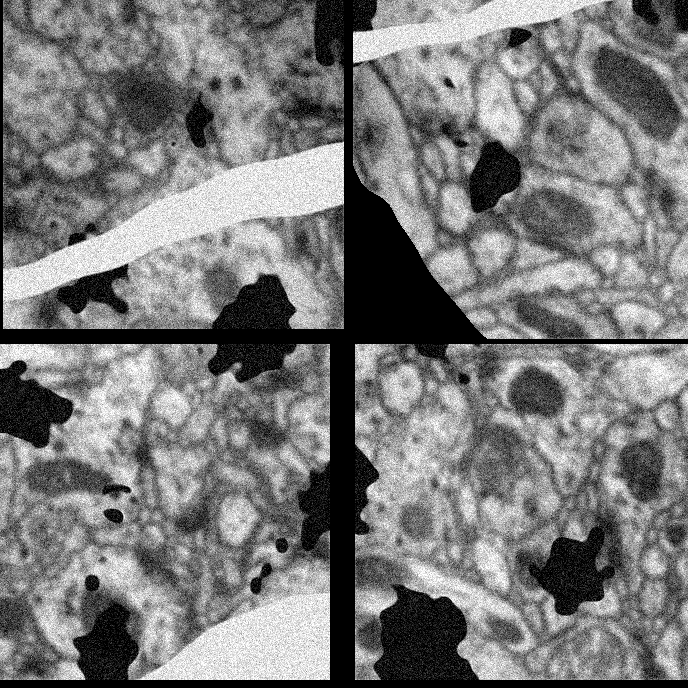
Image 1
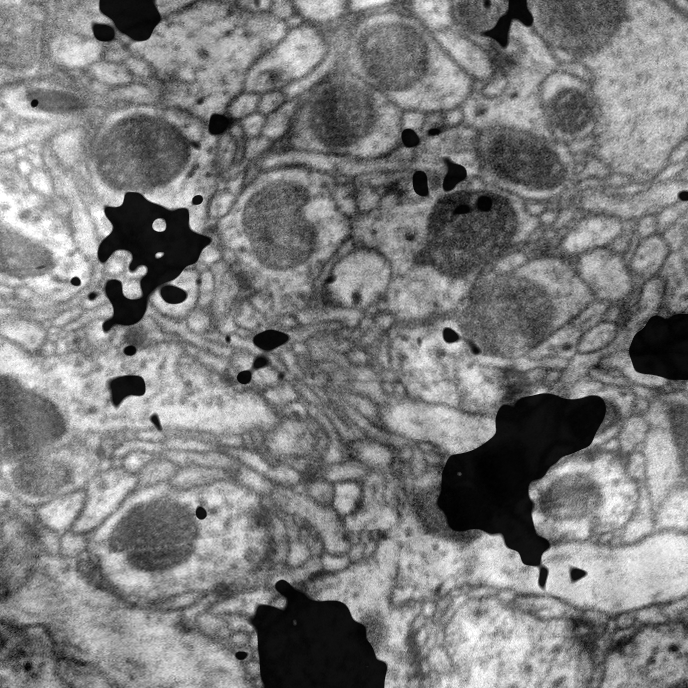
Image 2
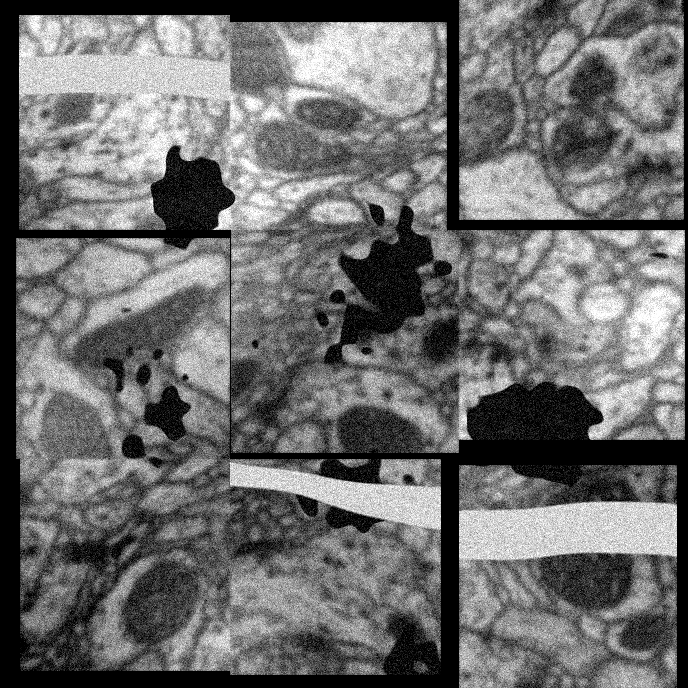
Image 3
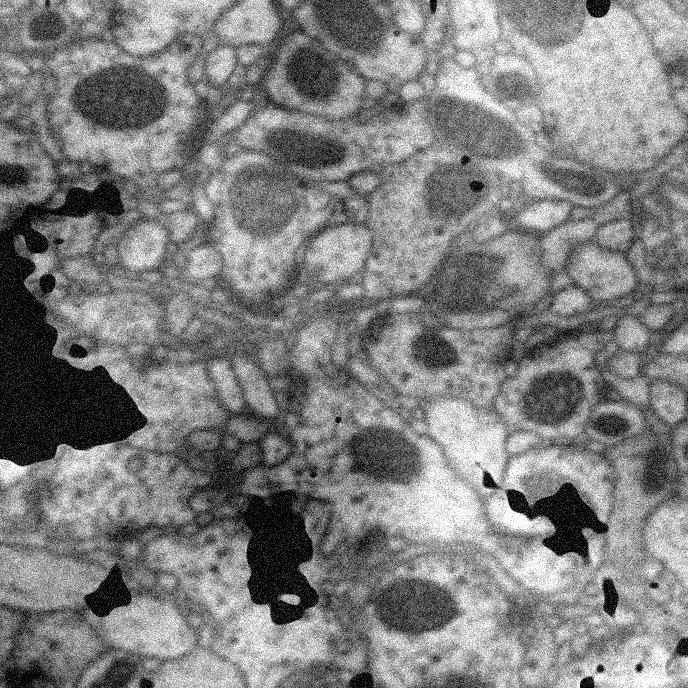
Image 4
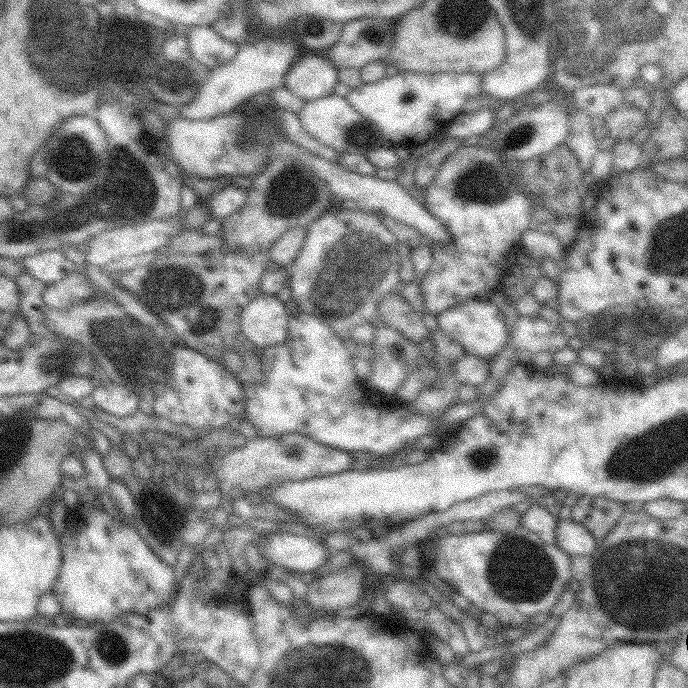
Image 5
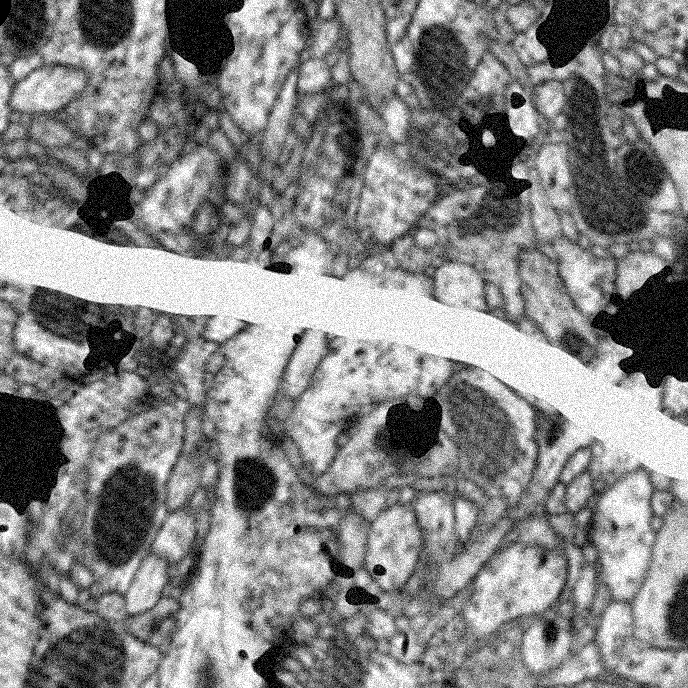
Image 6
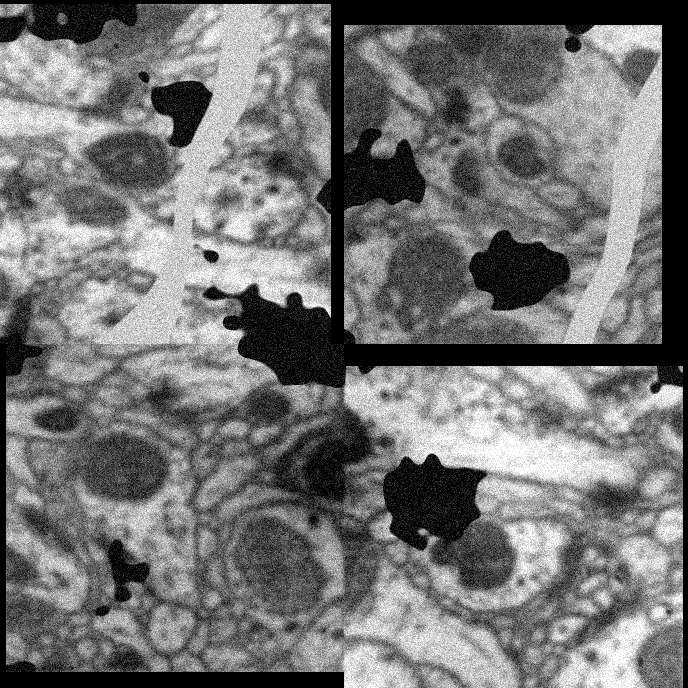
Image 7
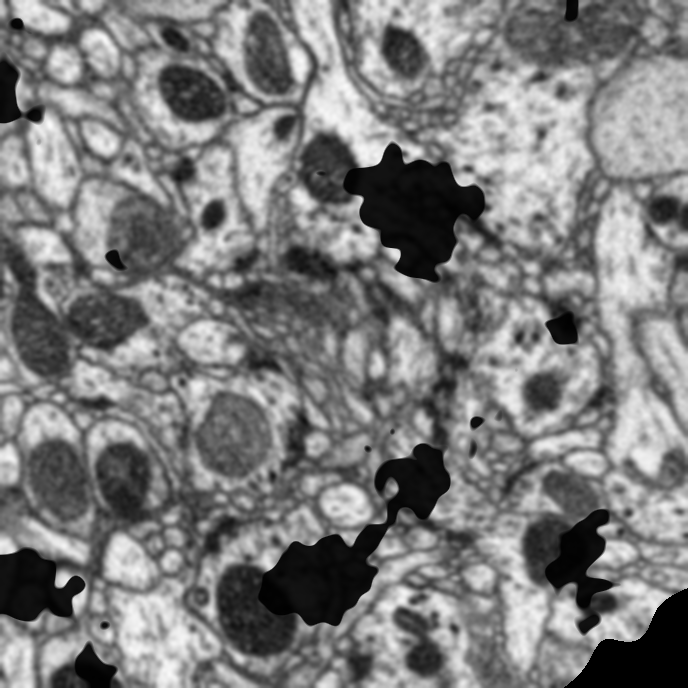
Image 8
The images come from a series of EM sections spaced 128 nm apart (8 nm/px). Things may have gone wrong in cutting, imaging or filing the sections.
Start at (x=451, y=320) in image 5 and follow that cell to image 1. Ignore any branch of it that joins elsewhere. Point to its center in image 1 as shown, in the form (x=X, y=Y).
(x=239, y=519)

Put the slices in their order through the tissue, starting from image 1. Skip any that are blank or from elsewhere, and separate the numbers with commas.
1, 4, 8, 2, 7, 5, 6, 3

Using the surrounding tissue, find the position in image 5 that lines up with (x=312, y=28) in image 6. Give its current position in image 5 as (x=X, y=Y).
(x=85, y=499)

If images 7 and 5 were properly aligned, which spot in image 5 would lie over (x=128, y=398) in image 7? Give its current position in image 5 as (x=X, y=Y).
(x=478, y=120)

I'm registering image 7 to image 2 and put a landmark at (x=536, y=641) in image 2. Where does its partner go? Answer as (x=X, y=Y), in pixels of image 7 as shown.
(x=206, y=332)

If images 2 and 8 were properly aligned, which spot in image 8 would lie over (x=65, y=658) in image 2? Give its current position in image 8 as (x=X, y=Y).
(x=676, y=354)

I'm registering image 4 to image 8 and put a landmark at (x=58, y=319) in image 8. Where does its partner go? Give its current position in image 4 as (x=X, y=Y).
(x=491, y=163)

